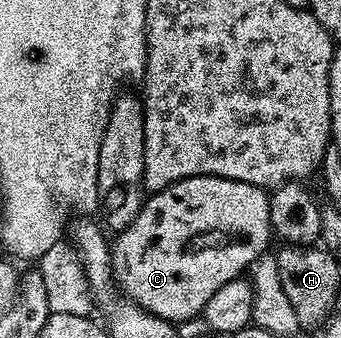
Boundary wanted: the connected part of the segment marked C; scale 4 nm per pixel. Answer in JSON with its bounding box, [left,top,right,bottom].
[110,176,272,322]

